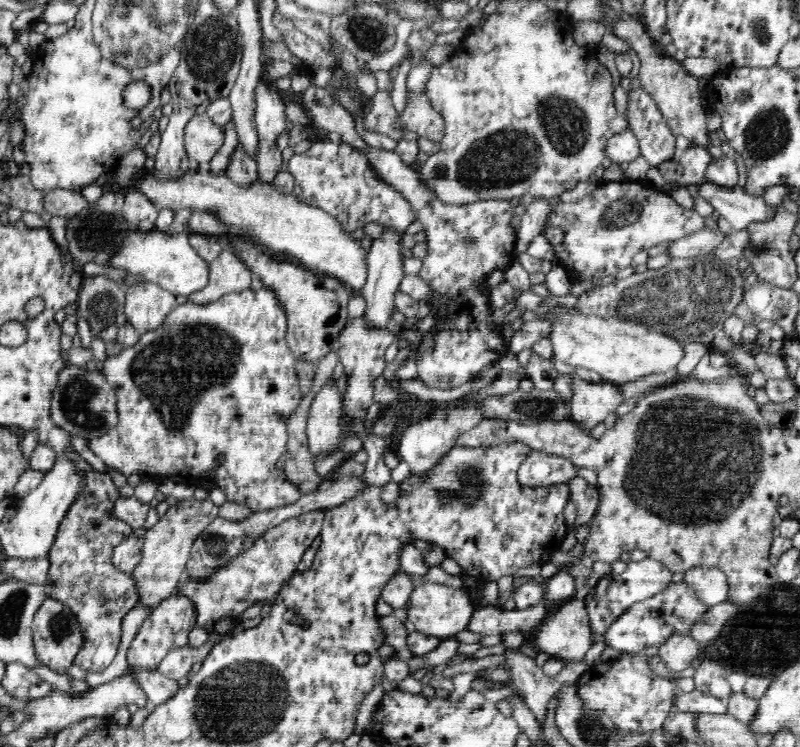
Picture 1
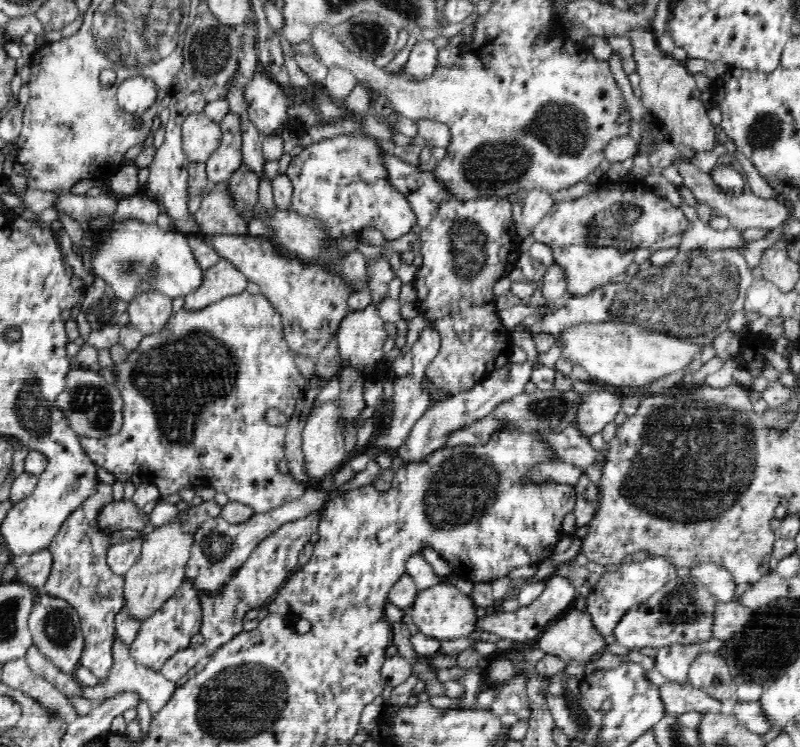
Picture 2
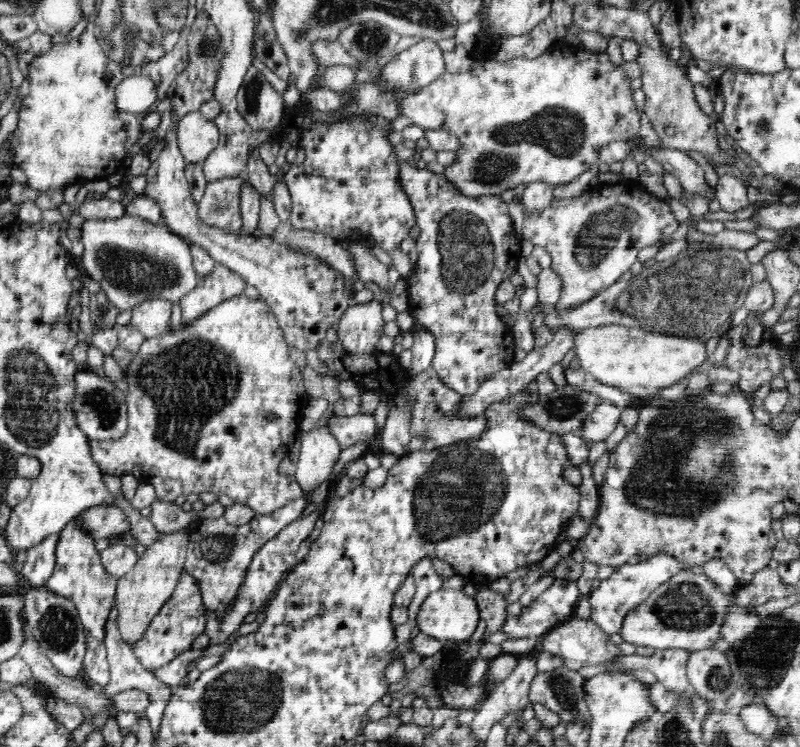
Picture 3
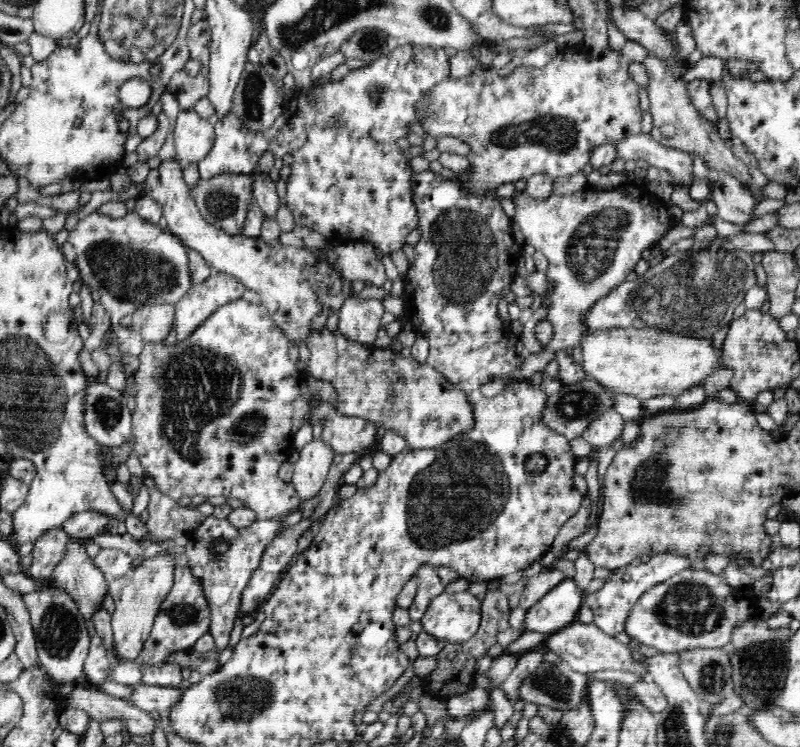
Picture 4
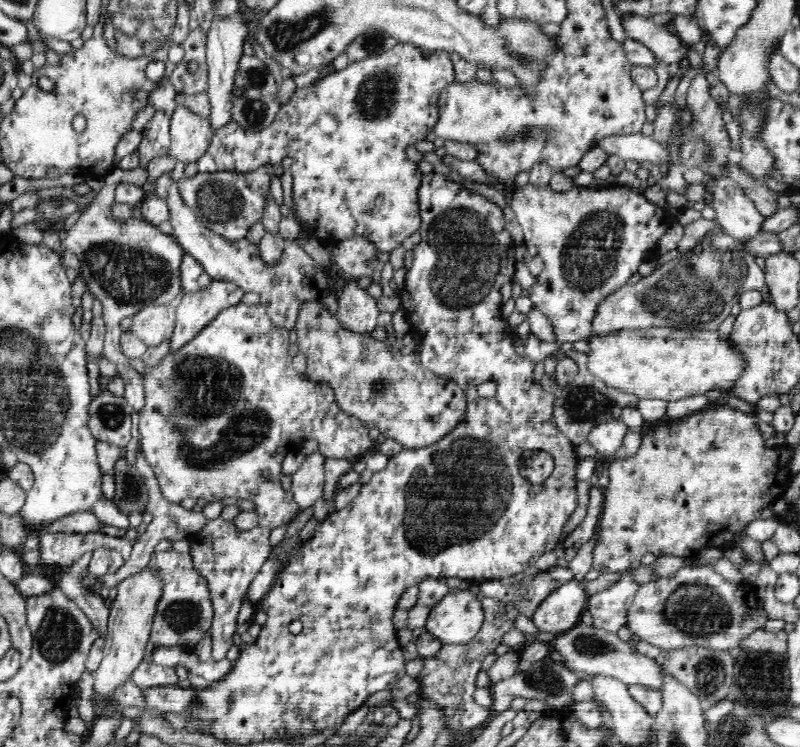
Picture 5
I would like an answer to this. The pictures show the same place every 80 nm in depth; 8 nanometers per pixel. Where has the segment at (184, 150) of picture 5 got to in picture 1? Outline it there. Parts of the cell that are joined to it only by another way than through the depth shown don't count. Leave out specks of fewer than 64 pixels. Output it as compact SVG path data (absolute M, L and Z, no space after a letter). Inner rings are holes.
M206 113L193 116L186 123L183 138L187 156L202 166L209 164L221 149L224 137L223 129Z

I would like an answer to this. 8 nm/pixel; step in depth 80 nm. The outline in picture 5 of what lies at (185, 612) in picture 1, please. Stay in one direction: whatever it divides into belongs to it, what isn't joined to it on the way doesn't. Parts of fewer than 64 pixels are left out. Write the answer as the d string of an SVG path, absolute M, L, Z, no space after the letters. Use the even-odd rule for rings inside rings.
M176 550L154 552L149 565L162 570L162 581L166 582L166 586L162 588L161 599L157 604L145 660L150 660L158 648L187 646L190 649L200 640L211 637L214 616L208 582L193 568L194 564L189 553L180 554Z

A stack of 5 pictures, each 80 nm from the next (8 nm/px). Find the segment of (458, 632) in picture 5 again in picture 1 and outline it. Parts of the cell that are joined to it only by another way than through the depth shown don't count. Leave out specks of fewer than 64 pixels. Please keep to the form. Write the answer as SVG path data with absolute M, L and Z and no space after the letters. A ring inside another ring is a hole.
M430 582L416 583L414 591L407 601L407 620L415 626L415 630L425 636L436 636L437 638L454 638L455 634L468 628L468 622L478 604L468 597L462 589L456 589L444 584L430 584Z

